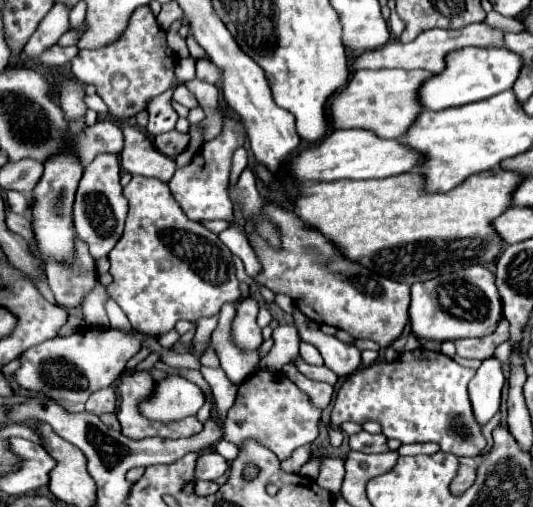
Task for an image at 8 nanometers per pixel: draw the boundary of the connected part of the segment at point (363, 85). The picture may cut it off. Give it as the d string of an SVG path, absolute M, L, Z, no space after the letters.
M358 70L346 88L332 96L332 128L358 128L378 134L378 138L400 138L410 122L420 114L416 100L418 86L430 78L426 70Z

